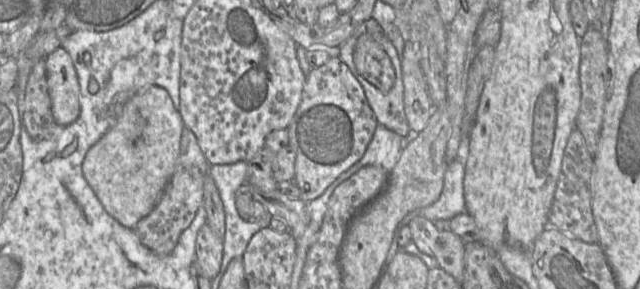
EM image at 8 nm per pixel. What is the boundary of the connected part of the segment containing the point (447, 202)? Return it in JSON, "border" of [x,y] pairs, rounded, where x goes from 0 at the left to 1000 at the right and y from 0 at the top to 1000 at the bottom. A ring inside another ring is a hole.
{"border":[[[722,481],[714,547],[700,567],[694,640],[686,689],[677,706],[655,727],[655,744],[673,768],[683,761],[703,765],[717,740],[728,737],[725,685],[725,606],[728,557],[728,488]]]}

